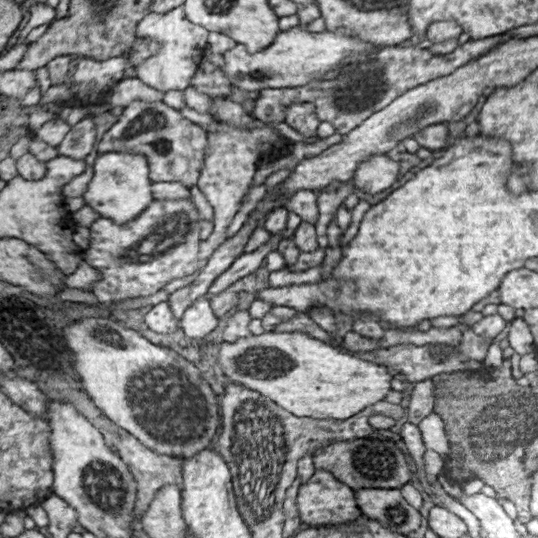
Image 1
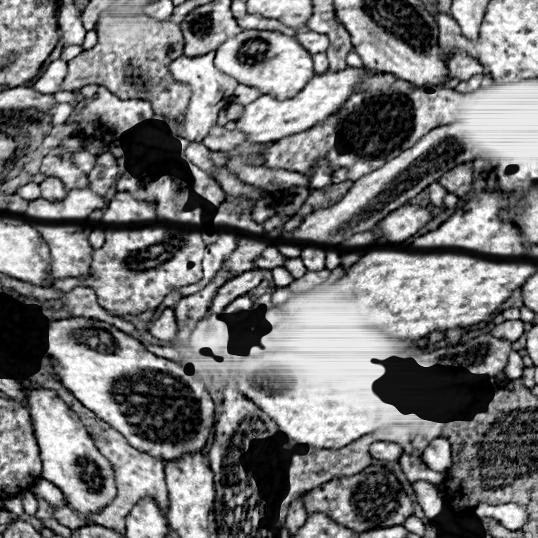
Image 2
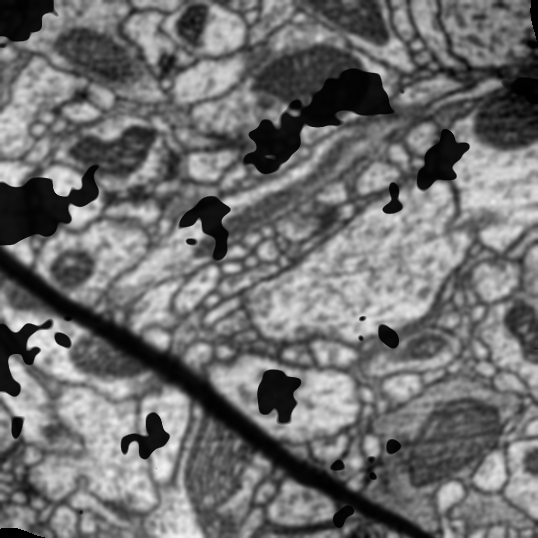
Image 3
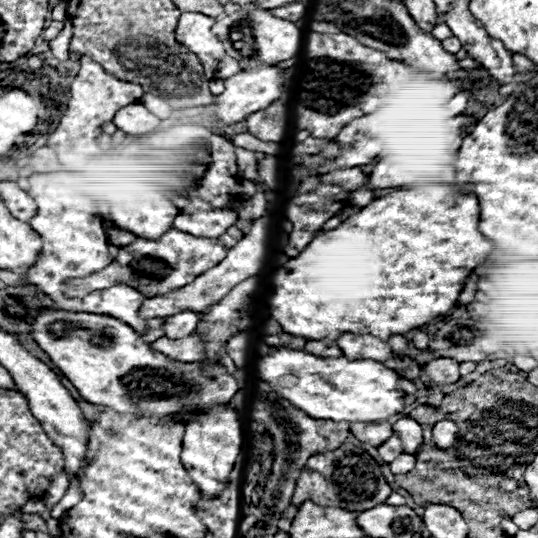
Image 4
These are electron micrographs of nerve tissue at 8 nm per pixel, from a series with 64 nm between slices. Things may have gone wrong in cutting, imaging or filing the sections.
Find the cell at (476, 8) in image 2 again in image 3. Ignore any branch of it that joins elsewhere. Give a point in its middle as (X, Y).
(424, 8)

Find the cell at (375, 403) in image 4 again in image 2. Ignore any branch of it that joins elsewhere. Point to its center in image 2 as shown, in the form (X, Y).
(318, 404)

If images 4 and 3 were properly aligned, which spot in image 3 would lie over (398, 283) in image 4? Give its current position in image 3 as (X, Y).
(379, 292)

